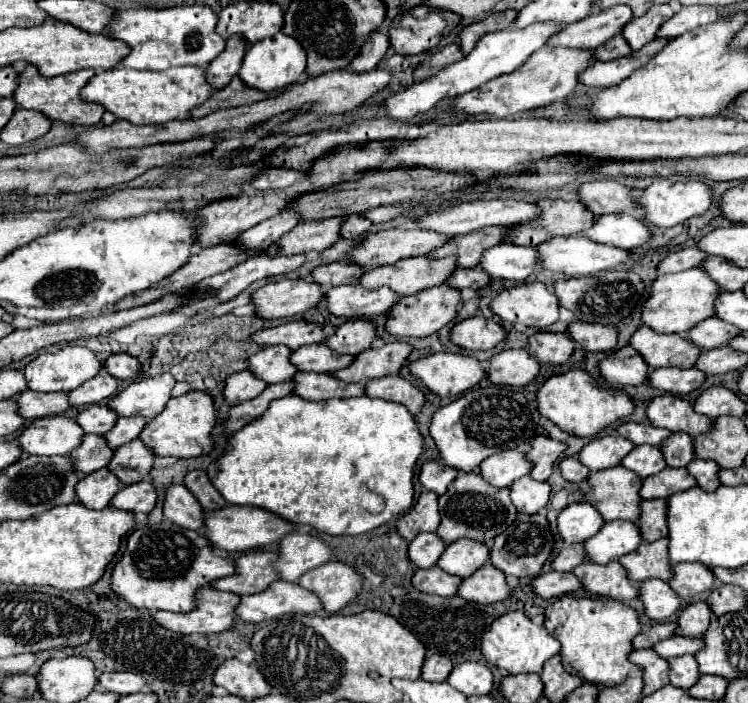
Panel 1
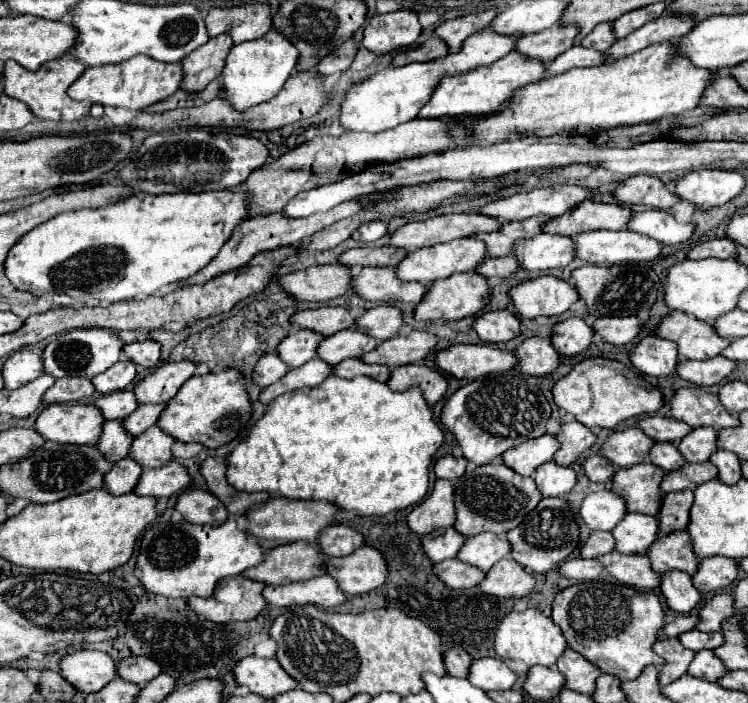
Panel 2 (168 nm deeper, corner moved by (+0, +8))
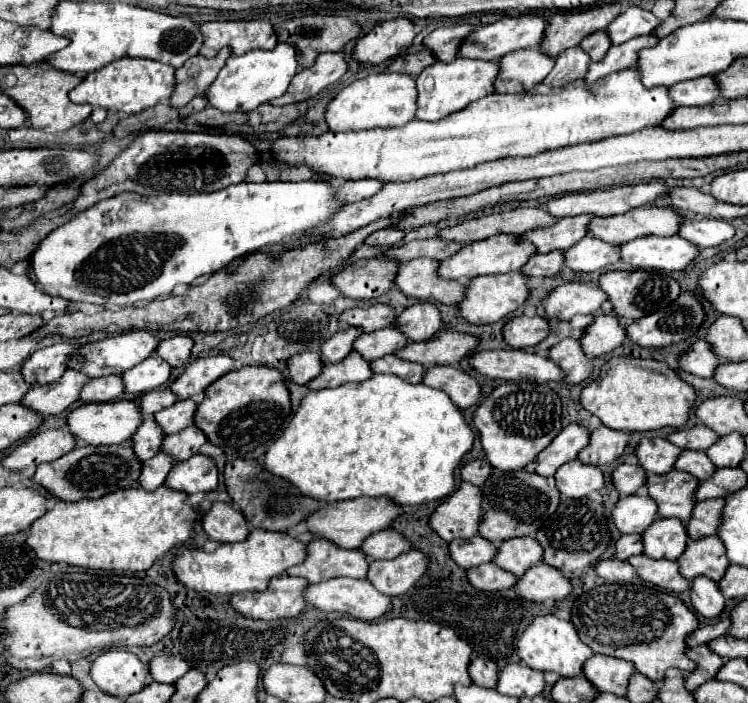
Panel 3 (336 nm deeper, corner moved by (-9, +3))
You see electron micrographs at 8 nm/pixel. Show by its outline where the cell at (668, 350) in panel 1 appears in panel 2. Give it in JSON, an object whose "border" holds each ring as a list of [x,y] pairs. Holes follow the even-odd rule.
{"border":[[[671,312],[659,324],[657,336],[673,340],[679,346],[679,359],[705,360],[719,356],[729,344],[729,338],[721,338],[709,322],[699,318]]]}

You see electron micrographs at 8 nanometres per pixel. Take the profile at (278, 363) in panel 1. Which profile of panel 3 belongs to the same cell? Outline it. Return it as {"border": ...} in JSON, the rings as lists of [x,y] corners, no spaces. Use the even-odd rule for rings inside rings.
{"border":[[[350,327],[350,329],[342,329],[342,331],[334,333],[332,337],[328,337],[328,339],[320,345],[322,363],[328,365],[328,363],[338,363],[338,361],[342,361],[342,359],[352,351],[352,343],[354,343],[354,339],[356,339],[360,333],[362,333],[362,331],[358,331],[356,327]]]}

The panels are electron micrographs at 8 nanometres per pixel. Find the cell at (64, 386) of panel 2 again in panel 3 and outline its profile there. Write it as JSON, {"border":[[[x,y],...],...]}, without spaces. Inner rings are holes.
{"border":[[[118,375],[90,379],[80,391],[80,403],[104,403],[122,397],[122,381]]]}

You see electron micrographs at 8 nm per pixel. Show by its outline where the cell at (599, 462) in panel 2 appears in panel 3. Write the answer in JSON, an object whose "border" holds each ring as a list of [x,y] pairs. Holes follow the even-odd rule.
{"border":[[[620,463],[612,471],[612,483],[620,495],[636,493],[636,489],[644,485],[644,479],[646,479],[646,471],[642,471],[638,465]]]}

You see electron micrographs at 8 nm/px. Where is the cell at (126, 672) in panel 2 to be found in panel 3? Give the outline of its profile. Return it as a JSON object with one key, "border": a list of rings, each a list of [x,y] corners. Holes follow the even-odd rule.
{"border":[[[162,655],[162,657],[154,657],[148,663],[148,669],[152,681],[176,683],[190,669],[190,663],[186,663],[180,655]]]}

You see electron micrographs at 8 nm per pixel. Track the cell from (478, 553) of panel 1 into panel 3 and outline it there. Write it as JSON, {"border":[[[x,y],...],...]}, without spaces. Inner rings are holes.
{"border":[[[532,537],[506,539],[492,559],[492,563],[496,563],[500,569],[514,575],[522,575],[522,571],[538,561],[542,561],[542,547]]]}

